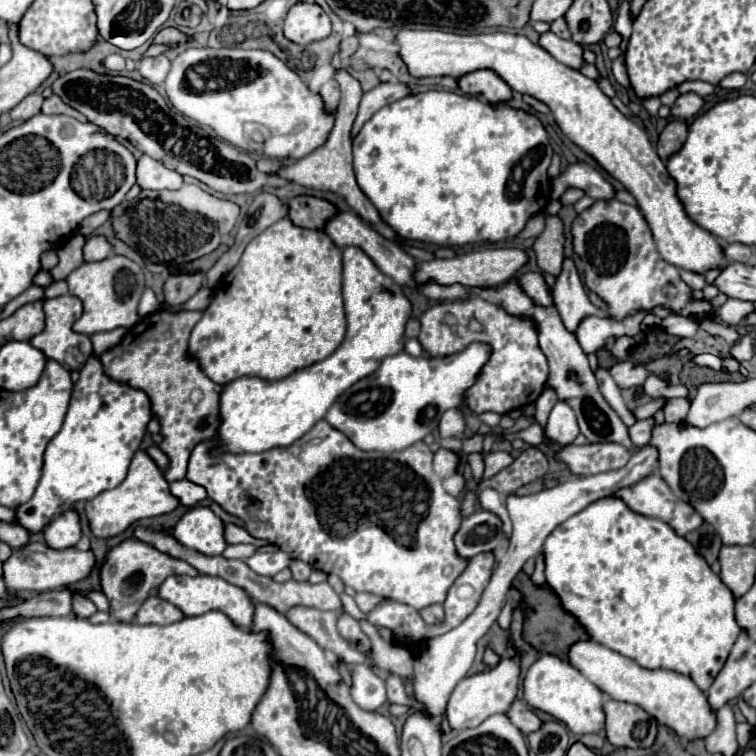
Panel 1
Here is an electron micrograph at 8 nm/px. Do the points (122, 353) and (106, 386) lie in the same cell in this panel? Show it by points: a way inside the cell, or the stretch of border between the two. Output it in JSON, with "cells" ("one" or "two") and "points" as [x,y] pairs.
{"cells":"two","points":[[100,356],[100,361],[102,361],[107,376],[119,381],[119,384],[142,389],[147,394]]}

